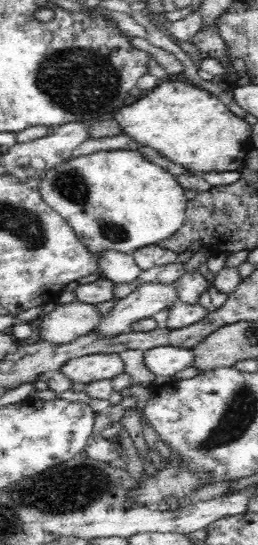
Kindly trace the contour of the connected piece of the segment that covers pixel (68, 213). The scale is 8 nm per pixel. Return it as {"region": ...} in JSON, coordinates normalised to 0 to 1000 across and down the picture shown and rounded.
{"region":[[[422,275],[322,286],[271,297],[221,301],[209,308],[151,317],[147,350],[213,389],[225,389],[298,428],[337,455],[368,466],[384,457],[438,455],[512,462],[527,455],[612,446],[663,433],[721,396],[729,372],[717,343],[682,323],[655,319],[632,305],[585,297],[547,279]]]}

